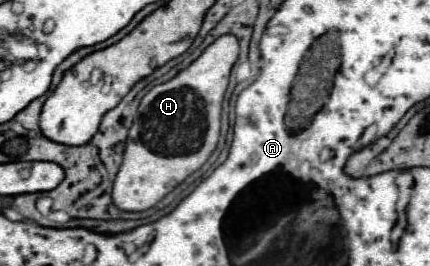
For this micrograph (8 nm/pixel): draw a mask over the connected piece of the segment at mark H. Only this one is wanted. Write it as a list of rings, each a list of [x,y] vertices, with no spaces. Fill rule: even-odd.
[[[221,35],[189,67],[145,93],[113,183],[111,197],[119,209],[145,211],[153,207],[209,159],[219,139],[221,103],[237,57],[239,43],[235,35]]]

